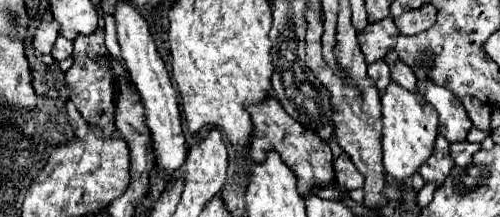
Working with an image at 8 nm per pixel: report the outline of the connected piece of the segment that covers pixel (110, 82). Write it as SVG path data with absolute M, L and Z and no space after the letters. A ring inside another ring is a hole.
M98 29L94 35L80 35L74 39L74 65L66 71L66 85L70 91L70 99L76 105L76 109L82 113L86 123L102 127L102 135L112 137L114 131L114 75L106 71L106 65L102 65L100 55L106 53L104 47L104 31Z

